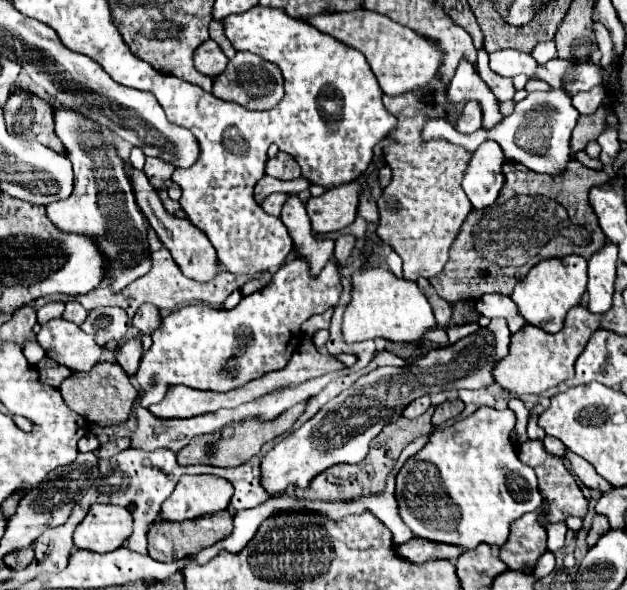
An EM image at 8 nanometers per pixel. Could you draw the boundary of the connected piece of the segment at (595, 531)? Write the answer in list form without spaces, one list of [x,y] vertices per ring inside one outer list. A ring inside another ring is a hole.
[[[596,514],[596,518],[594,518],[594,522],[592,522],[592,530],[588,532],[588,546],[594,546],[596,542],[598,542],[598,538],[600,536],[604,536],[606,532],[610,530],[610,524],[608,524],[608,518],[606,516],[602,516],[602,514]]]

